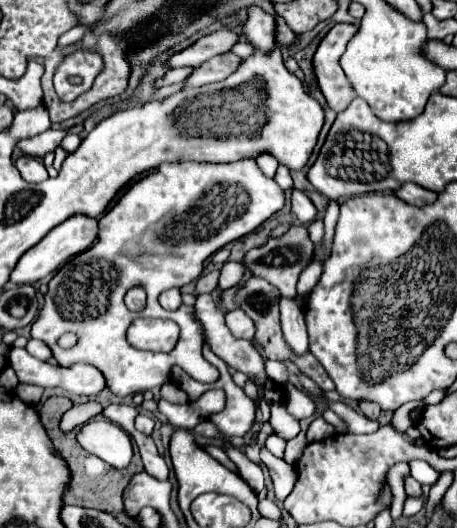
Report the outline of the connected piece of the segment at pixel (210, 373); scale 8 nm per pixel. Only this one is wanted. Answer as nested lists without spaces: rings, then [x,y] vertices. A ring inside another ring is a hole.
[[[239,160],[239,162],[231,162],[231,164],[205,164],[205,162],[203,162],[203,164],[199,164],[199,162],[161,164],[157,170],[149,172],[145,178],[141,178],[141,180],[137,180],[133,186],[129,186],[129,190],[119,198],[119,202],[99,220],[99,236],[97,236],[97,242],[95,242],[89,250],[85,250],[83,254],[71,258],[71,260],[53,276],[53,280],[49,282],[47,294],[45,294],[45,304],[43,304],[43,308],[39,310],[39,316],[37,316],[37,320],[33,322],[33,326],[31,326],[31,338],[43,340],[43,342],[51,348],[53,358],[59,362],[59,366],[71,366],[71,364],[77,364],[77,362],[85,362],[85,364],[95,366],[102,372],[103,376],[107,378],[107,386],[109,386],[109,388],[113,390],[113,394],[117,394],[117,396],[133,396],[133,394],[147,392],[147,390],[153,390],[153,388],[163,386],[163,384],[169,380],[169,370],[171,370],[171,366],[175,366],[175,364],[179,364],[191,378],[195,378],[195,380],[199,380],[199,382],[215,382],[215,380],[219,378],[219,372],[217,372],[217,368],[215,368],[213,364],[209,364],[209,362],[203,358],[203,354],[201,354],[201,350],[203,350],[203,330],[201,330],[201,324],[195,320],[193,308],[183,304],[183,306],[177,308],[175,312],[167,312],[167,310],[163,310],[163,308],[159,306],[157,296],[159,296],[159,292],[163,292],[163,290],[167,290],[167,288],[185,286],[185,284],[197,280],[197,278],[201,276],[201,272],[203,272],[203,262],[205,262],[211,254],[215,254],[215,252],[217,252],[219,248],[223,248],[225,244],[229,244],[229,242],[233,242],[233,240],[237,240],[237,238],[253,232],[259,224],[263,224],[269,216],[273,216],[275,212],[279,212],[283,206],[285,206],[285,192],[277,186],[277,182],[275,182],[273,178],[267,178],[267,176],[259,170],[259,166],[255,164],[255,160]],[[133,286],[143,286],[143,288],[147,290],[147,300],[149,300],[149,304],[147,304],[147,308],[145,308],[143,312],[129,312],[129,308],[127,308],[125,302],[123,302],[127,290],[133,288]],[[137,316],[143,316],[143,318],[169,318],[169,320],[173,320],[173,322],[179,324],[180,336],[177,346],[173,348],[171,354],[139,354],[139,350],[135,350],[133,346],[129,346],[129,342],[125,340],[125,332],[127,332],[129,324],[131,324]],[[65,332],[75,332],[75,334],[79,336],[77,346],[71,348],[71,350],[63,350],[63,348],[57,346],[59,336],[63,336]]]

